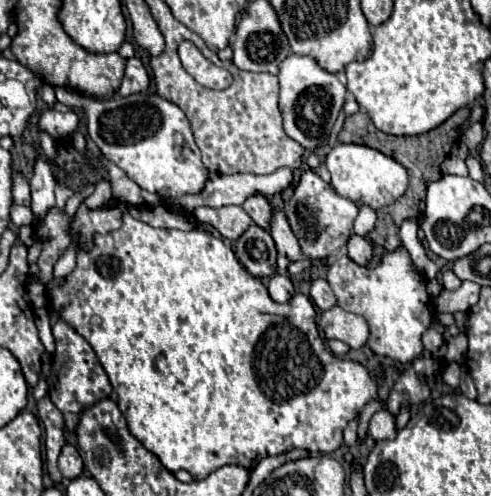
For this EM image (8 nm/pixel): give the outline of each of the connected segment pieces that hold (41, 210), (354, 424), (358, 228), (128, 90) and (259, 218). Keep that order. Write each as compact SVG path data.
M38 158L34 164L34 174L30 178L30 186L32 186L32 212L34 212L34 220L42 222L42 216L46 216L46 212L50 212L50 208L54 208L54 186L56 180L52 176L50 164L44 158Z
M359 415L349 422L348 426L343 431L343 443L347 446L352 446L357 441L357 429L358 429Z
M360 206L360 212L354 220L354 232L362 238L368 236L370 230L374 230L374 224L376 224L376 210L372 208L366 208L366 206Z
M130 58L126 64L126 76L122 80L120 94L130 96L130 94L144 92L144 90L148 90L148 84L150 84L150 76L148 76L146 68L142 66L142 62L138 58Z
M260 194L250 196L250 198L242 204L242 208L248 212L248 216L250 216L258 226L262 226L262 228L268 230L272 206L270 206L270 202L268 202L264 196L260 196Z

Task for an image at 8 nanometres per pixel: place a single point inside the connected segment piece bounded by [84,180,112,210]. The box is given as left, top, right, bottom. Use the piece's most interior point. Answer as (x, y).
(103, 193)

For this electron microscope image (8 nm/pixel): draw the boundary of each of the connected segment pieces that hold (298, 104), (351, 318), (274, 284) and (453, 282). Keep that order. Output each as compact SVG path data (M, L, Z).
M290 54L286 60L282 60L278 78L280 78L280 110L286 134L304 148L316 150L328 140L328 134L334 126L334 118L342 110L346 88L340 84L336 74L326 72L314 58L298 54Z
M334 306L320 316L320 328L324 330L326 338L342 340L350 348L362 348L368 340L368 324L362 316L342 310L340 306Z
M274 274L270 280L268 280L268 292L270 292L270 298L274 302L288 302L292 296L294 296L294 286L292 286L292 280L288 276L282 276L282 274Z
M446 270L444 274L441 274L440 279L444 290L458 290L460 284L462 284L462 280L458 280L454 270Z

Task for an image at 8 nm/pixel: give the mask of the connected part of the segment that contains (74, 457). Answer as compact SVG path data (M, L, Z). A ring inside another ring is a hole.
M66 444L58 458L58 468L64 478L78 478L82 474L82 458L72 444Z

